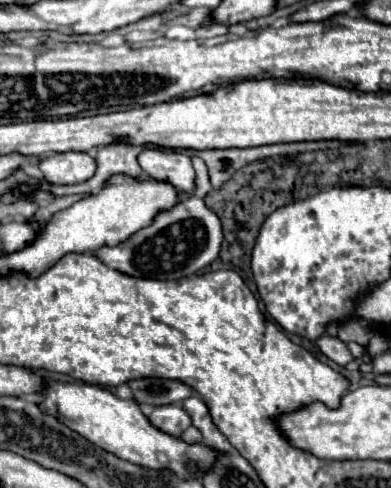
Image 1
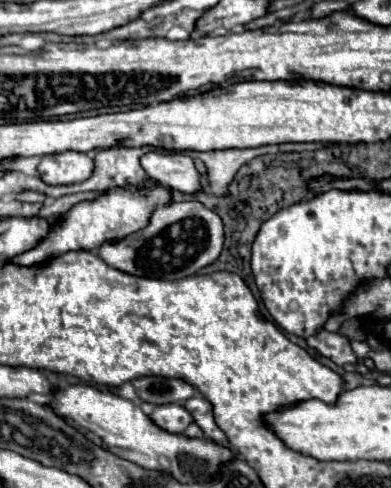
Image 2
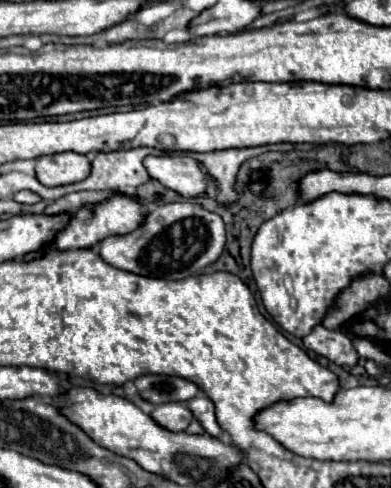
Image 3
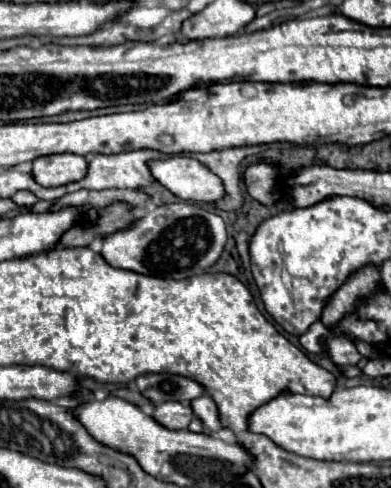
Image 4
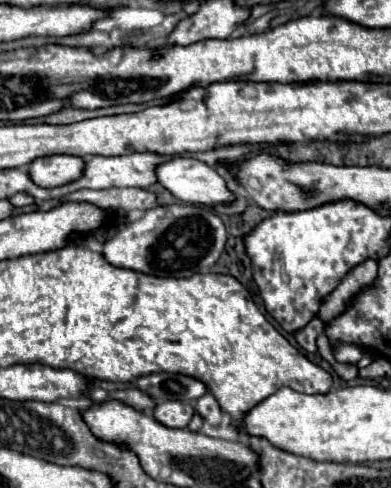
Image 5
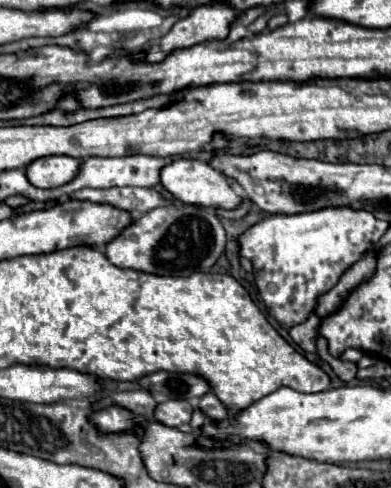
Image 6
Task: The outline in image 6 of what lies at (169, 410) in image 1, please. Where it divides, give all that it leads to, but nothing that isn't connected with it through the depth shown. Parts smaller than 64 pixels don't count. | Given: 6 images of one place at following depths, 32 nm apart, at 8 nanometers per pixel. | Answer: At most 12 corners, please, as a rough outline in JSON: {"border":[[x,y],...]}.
{"border":[[166,400],[154,410],[154,418],[180,428],[192,418],[186,400]]}

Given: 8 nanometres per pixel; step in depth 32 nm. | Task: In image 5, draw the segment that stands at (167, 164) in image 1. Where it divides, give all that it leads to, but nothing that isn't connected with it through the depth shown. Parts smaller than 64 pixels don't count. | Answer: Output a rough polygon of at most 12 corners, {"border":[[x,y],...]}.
{"border":[[196,158],[156,168],[158,182],[178,200],[232,204],[226,180]]}

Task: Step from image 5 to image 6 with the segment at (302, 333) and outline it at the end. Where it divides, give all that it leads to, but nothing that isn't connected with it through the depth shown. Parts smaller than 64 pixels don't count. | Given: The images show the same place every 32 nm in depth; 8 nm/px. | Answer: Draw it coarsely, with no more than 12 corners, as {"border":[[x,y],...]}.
{"border":[[310,312],[304,322],[292,326],[288,334],[302,350],[316,352],[320,318]]}

